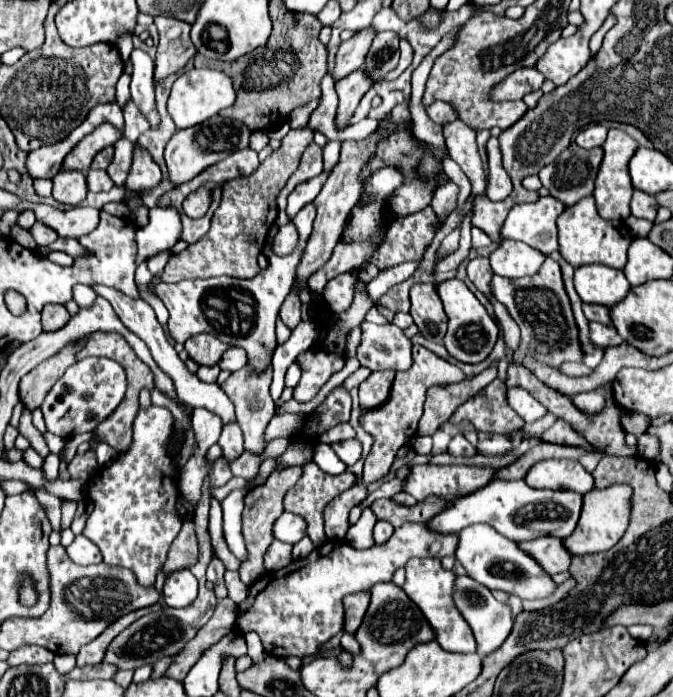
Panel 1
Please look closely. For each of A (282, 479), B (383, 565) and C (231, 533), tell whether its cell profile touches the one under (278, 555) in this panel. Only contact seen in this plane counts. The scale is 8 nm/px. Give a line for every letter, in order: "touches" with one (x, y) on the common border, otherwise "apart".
A: touches (264, 554)
B: touches (280, 568)
C: apart

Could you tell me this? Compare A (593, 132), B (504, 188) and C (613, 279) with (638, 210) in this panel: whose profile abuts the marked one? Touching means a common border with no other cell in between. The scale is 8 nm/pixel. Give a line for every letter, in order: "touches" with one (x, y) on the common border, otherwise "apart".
A: apart
B: apart
C: apart

